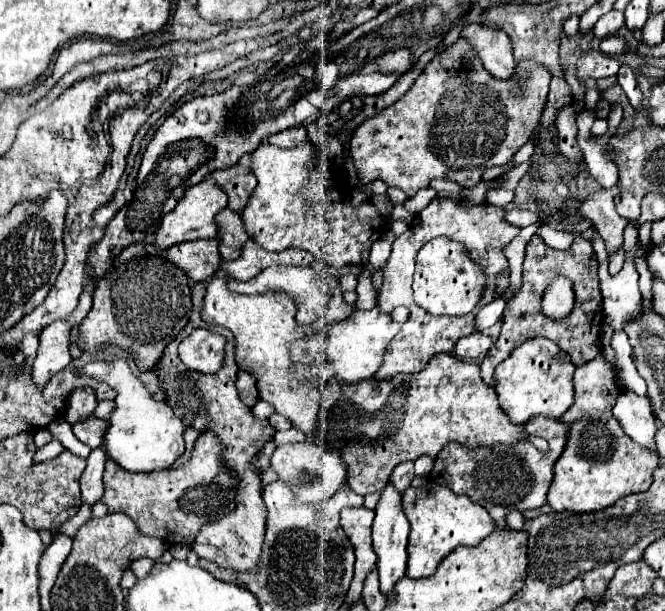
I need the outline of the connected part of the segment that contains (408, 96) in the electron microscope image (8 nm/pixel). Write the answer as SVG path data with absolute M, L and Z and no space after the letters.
M458 38L458 42L456 42L452 48L448 48L446 52L440 52L440 54L422 70L422 74L416 78L416 82L410 86L410 90L408 90L396 104L392 104L392 106L388 106L388 108L376 112L372 118L366 118L366 120L354 130L352 140L350 140L350 154L352 154L354 166L356 166L360 184L366 186L366 184L370 184L370 182L374 182L374 180L382 180L382 182L386 182L386 186L396 186L396 188L400 188L408 198L414 196L418 190L428 188L430 180L434 180L434 178L448 178L448 180L458 182L458 184L464 186L464 188L474 188L474 186L482 180L482 174L484 174L488 168L504 166L504 164L516 154L516 150L532 138L532 132L536 130L538 120L540 120L540 116L542 116L542 110L544 110L544 106L546 106L546 96L548 96L548 86L550 86L550 72L548 72L546 68L536 66L536 64L524 64L524 72L518 70L518 74L522 74L522 76L518 78L518 82L516 82L516 80L496 80L494 76L490 76L490 74L482 68L482 62L478 60L476 52L472 50L472 46L470 46L464 38Z

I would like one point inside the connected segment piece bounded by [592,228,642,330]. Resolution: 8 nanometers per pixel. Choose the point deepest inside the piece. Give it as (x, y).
(622, 300)

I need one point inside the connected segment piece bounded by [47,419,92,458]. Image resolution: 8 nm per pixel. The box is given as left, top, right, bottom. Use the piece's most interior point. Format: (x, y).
(61, 430)

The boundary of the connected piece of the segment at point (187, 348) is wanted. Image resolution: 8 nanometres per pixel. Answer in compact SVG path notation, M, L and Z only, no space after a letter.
M198 328L179 344L181 360L190 370L212 374L222 366L224 360L224 336L210 330Z

